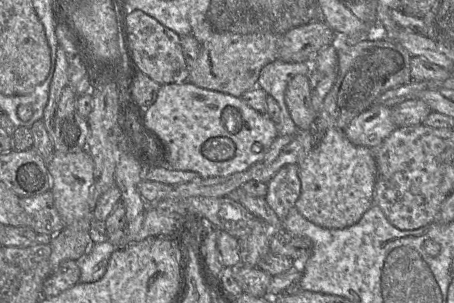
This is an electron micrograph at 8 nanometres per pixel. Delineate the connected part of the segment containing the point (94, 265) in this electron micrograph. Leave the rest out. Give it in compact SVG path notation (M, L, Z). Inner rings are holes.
M108 240L99 241L76 260L81 272L79 283L92 283L100 280L104 276L109 259L116 248Z

